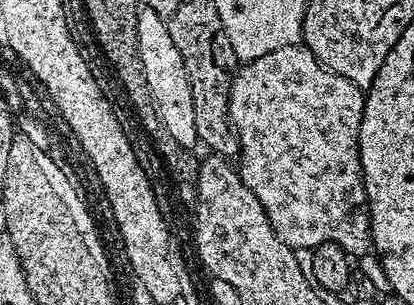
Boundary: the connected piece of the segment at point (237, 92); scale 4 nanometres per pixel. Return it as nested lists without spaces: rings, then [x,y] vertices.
[[[300,43],[286,45],[286,49],[274,49],[274,53],[266,53],[266,57],[247,60],[240,72],[231,76],[232,88],[228,91],[228,119],[236,133],[236,140],[240,142],[240,156],[238,174],[240,180],[254,193],[274,229],[274,233],[282,242],[293,249],[311,249],[323,243],[338,245],[350,257],[364,255],[372,247],[372,226],[368,216],[368,198],[364,192],[364,176],[360,173],[360,125],[364,112],[365,92],[355,87],[346,77],[328,71],[310,49]]]

